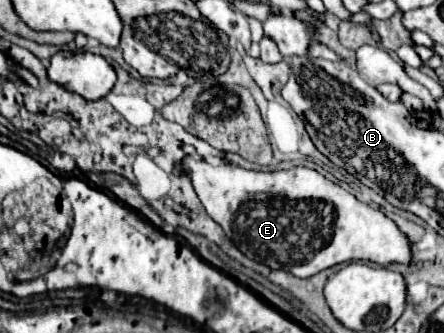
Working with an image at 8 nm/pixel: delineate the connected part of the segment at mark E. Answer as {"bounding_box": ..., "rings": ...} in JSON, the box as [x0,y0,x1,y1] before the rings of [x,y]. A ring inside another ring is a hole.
{"bounding_box":[181,157,413,277],"rings":[[[183,157],[181,169],[189,175],[195,193],[199,195],[205,211],[213,221],[217,221],[233,245],[249,259],[263,263],[271,269],[283,269],[295,277],[311,277],[327,267],[345,261],[373,261],[377,265],[405,263],[413,259],[413,243],[389,219],[381,209],[361,203],[341,185],[329,181],[315,169],[291,167],[283,171],[253,171],[239,165],[209,165],[205,161],[195,161],[193,157]]]}

